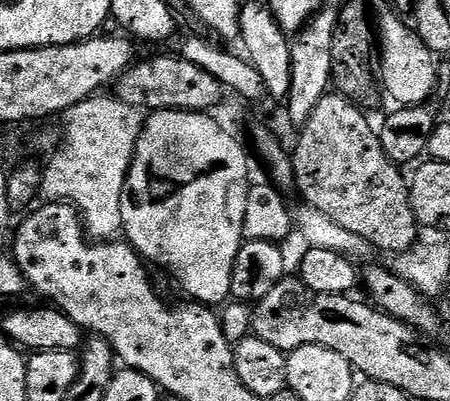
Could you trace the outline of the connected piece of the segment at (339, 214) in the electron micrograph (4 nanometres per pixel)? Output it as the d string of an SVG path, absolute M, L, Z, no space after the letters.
M336 91L328 92L313 107L313 115L299 130L299 142L293 148L291 158L295 169L295 186L303 196L306 204L317 207L324 215L329 215L337 227L345 227L345 231L353 231L353 235L361 235L380 254L394 255L403 253L416 244L421 226L415 220L411 206L411 190L404 170L395 162L390 161L379 142L376 126L367 122L368 115L362 108L343 94Z

